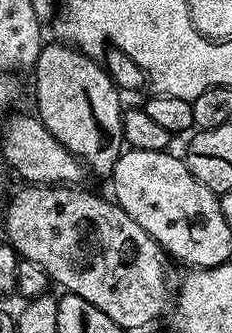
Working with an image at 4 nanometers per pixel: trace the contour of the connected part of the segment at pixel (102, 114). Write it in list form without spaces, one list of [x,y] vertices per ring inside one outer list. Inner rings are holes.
[[[55,41],[41,46],[36,74],[36,107],[40,124],[59,141],[71,155],[76,156],[89,172],[111,176],[120,152],[125,150],[124,113],[120,107],[122,91],[116,86],[105,64],[72,46]]]

